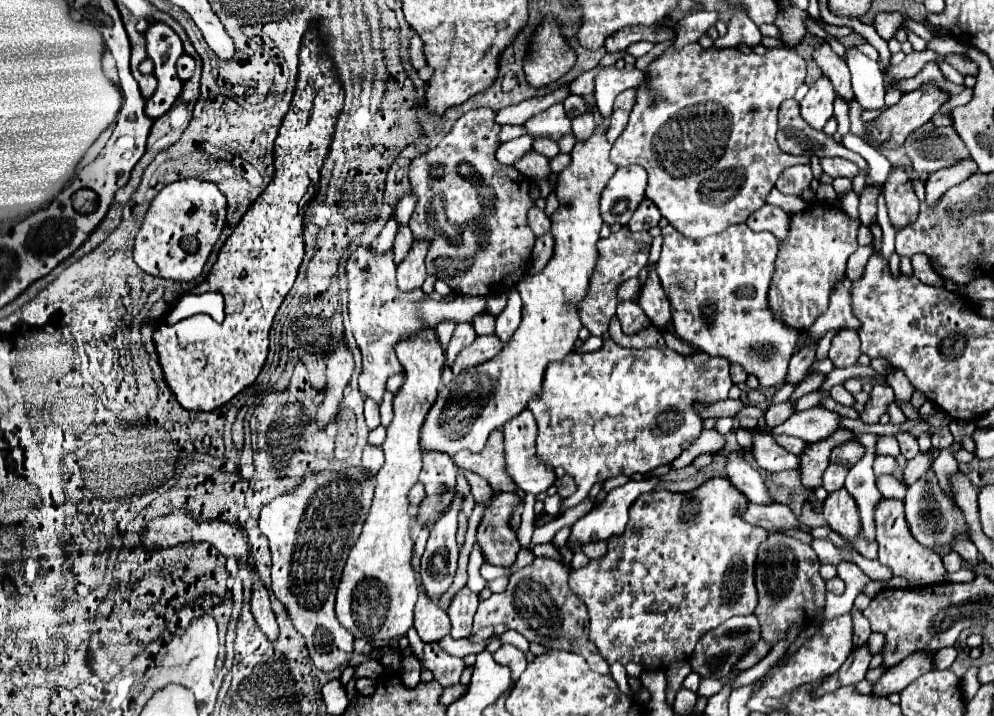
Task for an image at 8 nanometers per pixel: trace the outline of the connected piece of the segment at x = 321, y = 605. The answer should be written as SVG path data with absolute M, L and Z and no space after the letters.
M362 465L346 467L344 471L320 471L306 475L300 487L276 497L260 513L260 531L268 537L272 551L272 591L290 613L296 631L304 637L314 665L326 673L346 665L354 653L354 635L338 623L334 599L348 553L360 537L364 519L368 517L374 485L374 477L370 477Z

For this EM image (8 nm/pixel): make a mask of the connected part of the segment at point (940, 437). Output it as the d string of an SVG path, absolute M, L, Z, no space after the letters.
M940 427L934 431L932 445L936 445L936 449L948 449L952 443L954 443L954 437L952 437L948 427Z

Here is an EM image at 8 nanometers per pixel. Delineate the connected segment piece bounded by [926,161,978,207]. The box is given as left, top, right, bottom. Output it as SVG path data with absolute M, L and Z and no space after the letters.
M962 161L962 163L948 167L948 169L940 169L936 173L930 173L926 179L926 203L928 203L928 207L932 203L936 203L936 199L940 199L940 195L944 195L944 191L962 183L964 179L968 179L976 171L978 169L976 169L974 161Z

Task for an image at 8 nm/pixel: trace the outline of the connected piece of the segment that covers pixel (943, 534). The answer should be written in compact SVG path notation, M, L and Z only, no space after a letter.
M932 463L928 465L928 471L908 487L906 497L904 497L904 507L906 507L906 519L908 519L908 529L912 531L914 539L922 547L952 547L956 537L970 539L970 527L968 521L964 519L964 513L960 507L944 493L944 489L938 485L938 477L934 473Z

